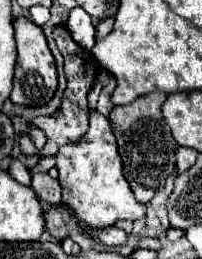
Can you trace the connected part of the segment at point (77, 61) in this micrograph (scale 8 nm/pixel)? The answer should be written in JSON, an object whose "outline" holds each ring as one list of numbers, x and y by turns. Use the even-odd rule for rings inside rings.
{"outline":[[61,24,55,26,55,30,53,30,53,38,55,38,55,42,57,42,57,46,59,46,59,50,61,50,61,54,63,54,63,58,65,58,67,88,65,88,65,92,63,92,61,106,59,106,59,110,53,112,51,116,35,118,35,120,31,122,33,126,41,128,41,130,47,134,47,144,45,144,43,150,37,150,27,134,23,134,23,136,19,138,19,148,21,148,23,154,35,154,35,156,41,156,41,158,43,158,43,156,55,156,57,150,59,150,61,146,65,146,65,144,73,144,73,142,79,142,79,140,83,138,83,134,87,132,87,126,89,126,87,94,89,94,91,86,95,84,95,76,97,76,97,72,99,72,95,58,93,58,87,50,79,48,79,44,75,44,75,40,71,38,71,34,69,34]]}

